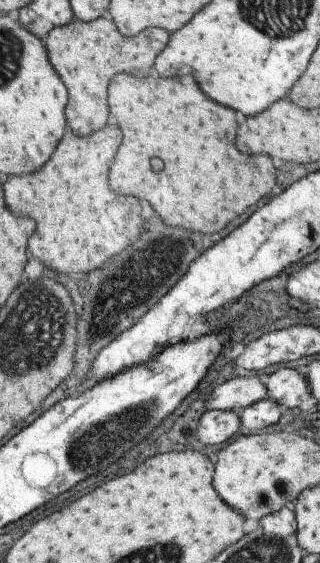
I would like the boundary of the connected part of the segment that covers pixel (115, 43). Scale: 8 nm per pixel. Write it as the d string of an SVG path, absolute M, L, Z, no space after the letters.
M106 17L91 22L74 19L69 24L49 31L44 46L52 67L68 87L66 119L70 129L76 135L90 135L104 127L108 121L106 89L110 79L122 71L136 77L146 77L168 39L170 33L164 29L146 29L140 33L140 39L126 39Z

